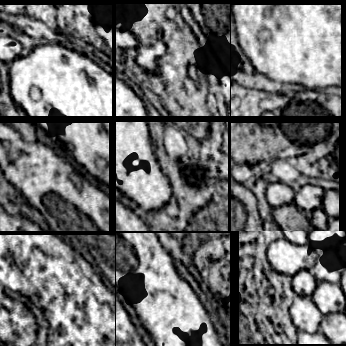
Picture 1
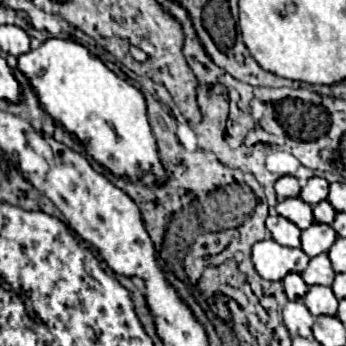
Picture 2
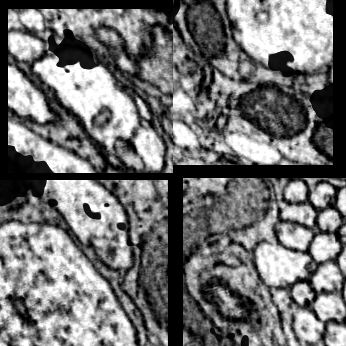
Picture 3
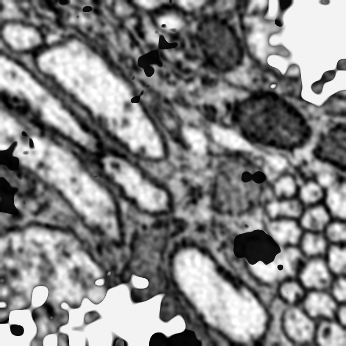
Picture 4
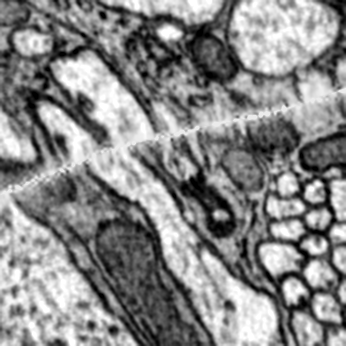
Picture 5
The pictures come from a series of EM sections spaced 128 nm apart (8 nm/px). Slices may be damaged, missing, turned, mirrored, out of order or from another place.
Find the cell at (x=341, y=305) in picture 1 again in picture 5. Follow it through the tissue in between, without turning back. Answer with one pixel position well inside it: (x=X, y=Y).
(x=324, y=306)

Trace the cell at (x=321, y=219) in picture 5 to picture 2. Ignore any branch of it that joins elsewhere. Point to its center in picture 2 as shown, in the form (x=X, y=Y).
(x=323, y=213)

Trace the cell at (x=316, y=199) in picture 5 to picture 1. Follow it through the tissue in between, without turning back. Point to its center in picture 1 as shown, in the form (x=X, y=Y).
(x=311, y=197)

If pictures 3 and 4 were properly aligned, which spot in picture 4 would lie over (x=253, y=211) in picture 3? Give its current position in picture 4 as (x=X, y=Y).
(x=244, y=207)

